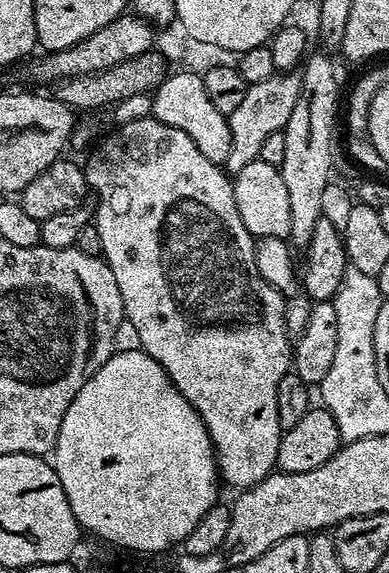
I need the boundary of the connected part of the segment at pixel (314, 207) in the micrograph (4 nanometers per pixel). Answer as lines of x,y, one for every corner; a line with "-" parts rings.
326,52
314,53
302,62
303,86
297,95
297,107
293,107
289,123
281,130
285,135
285,159
281,172
285,188
289,191
289,241
295,247
306,247
309,239
313,239
313,227
317,227
323,217
321,199
325,187
333,181
331,140
335,137
335,116
341,113
341,93
339,97
339,77
335,74
335,65
326,57

